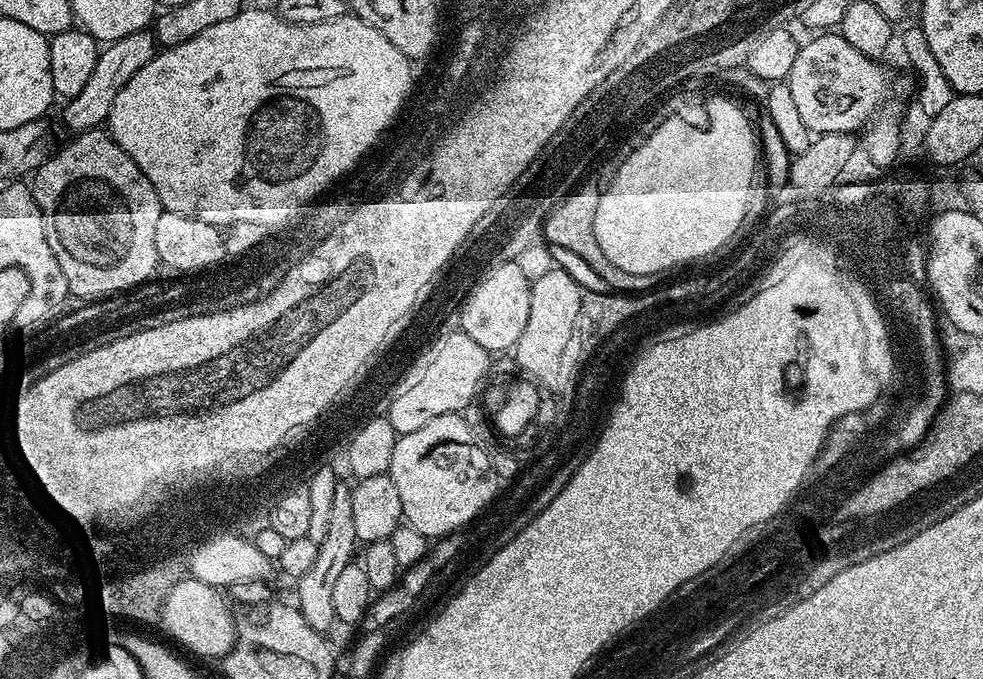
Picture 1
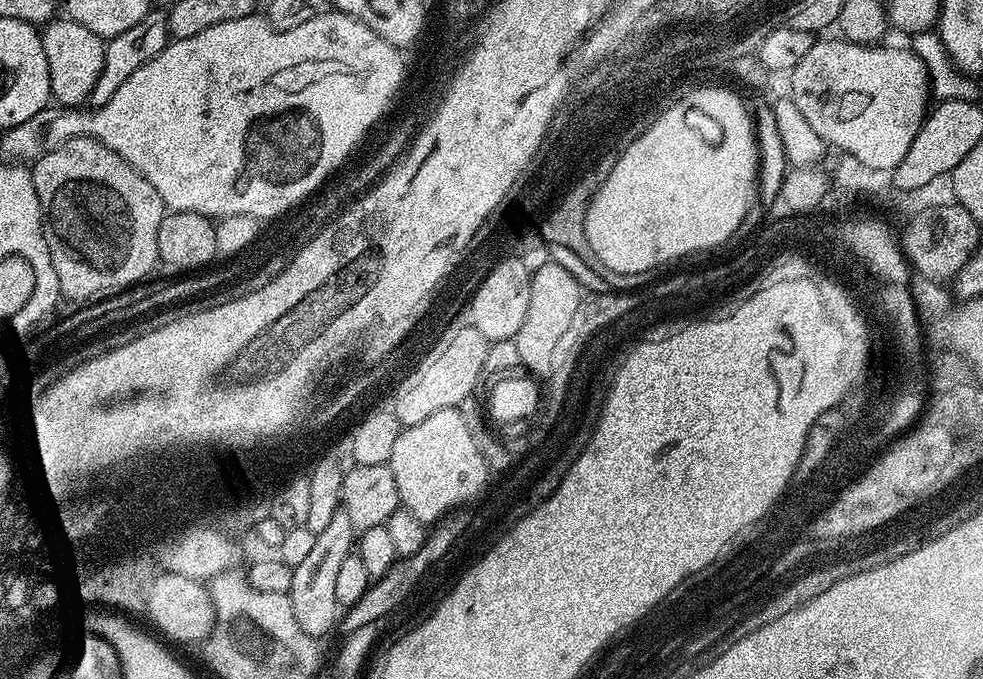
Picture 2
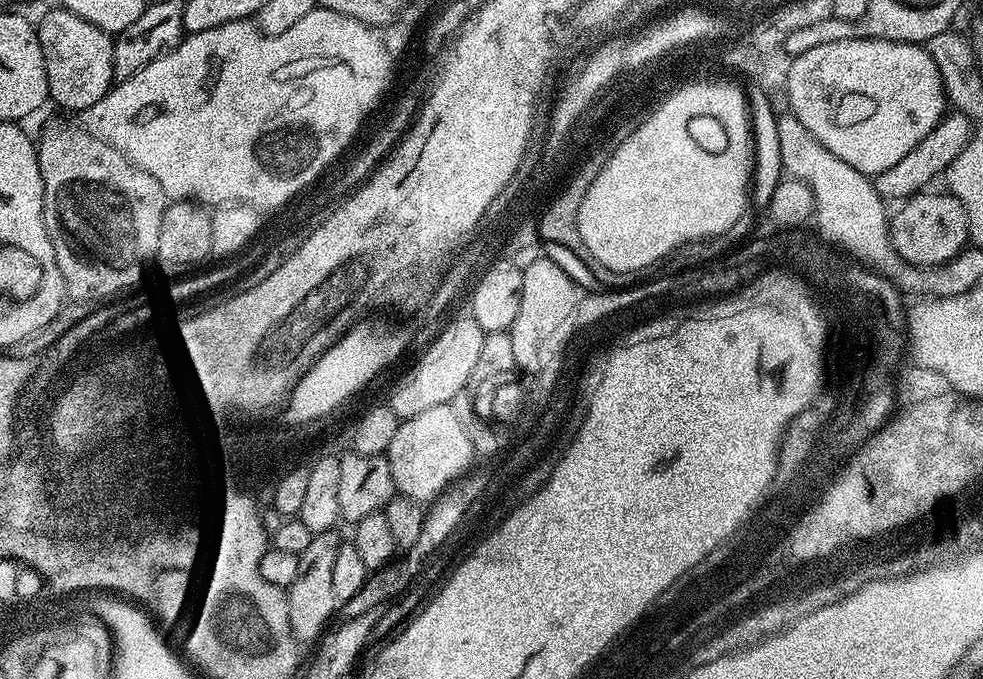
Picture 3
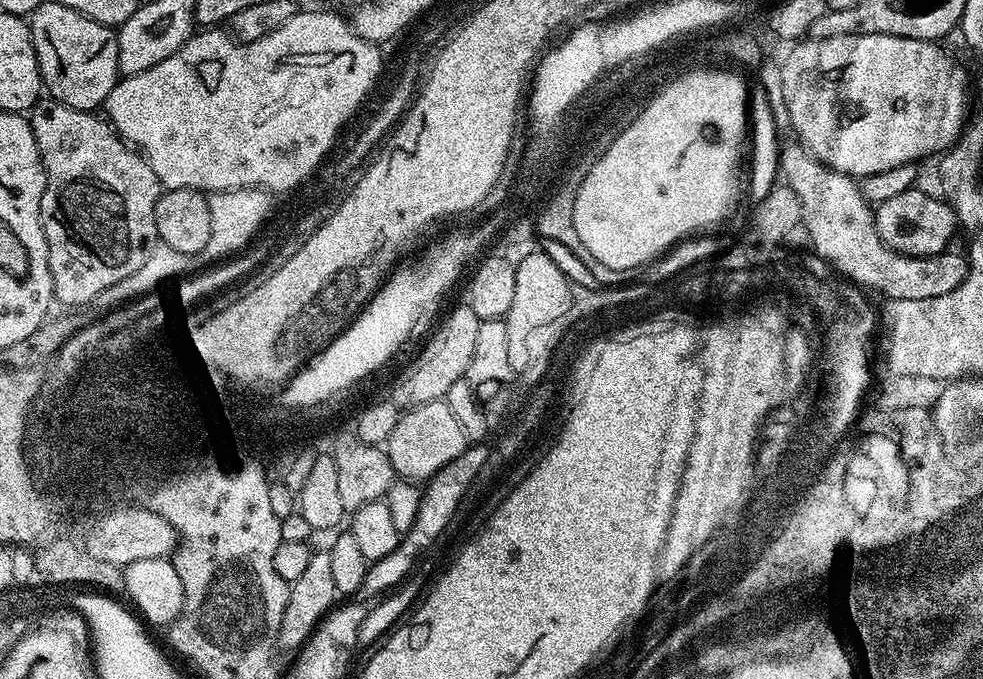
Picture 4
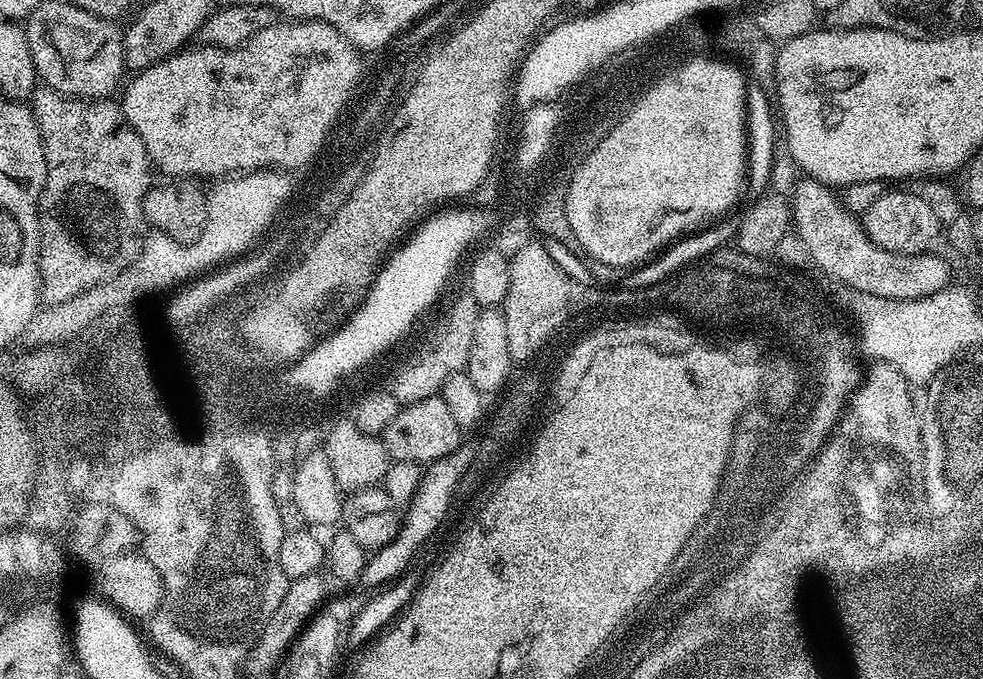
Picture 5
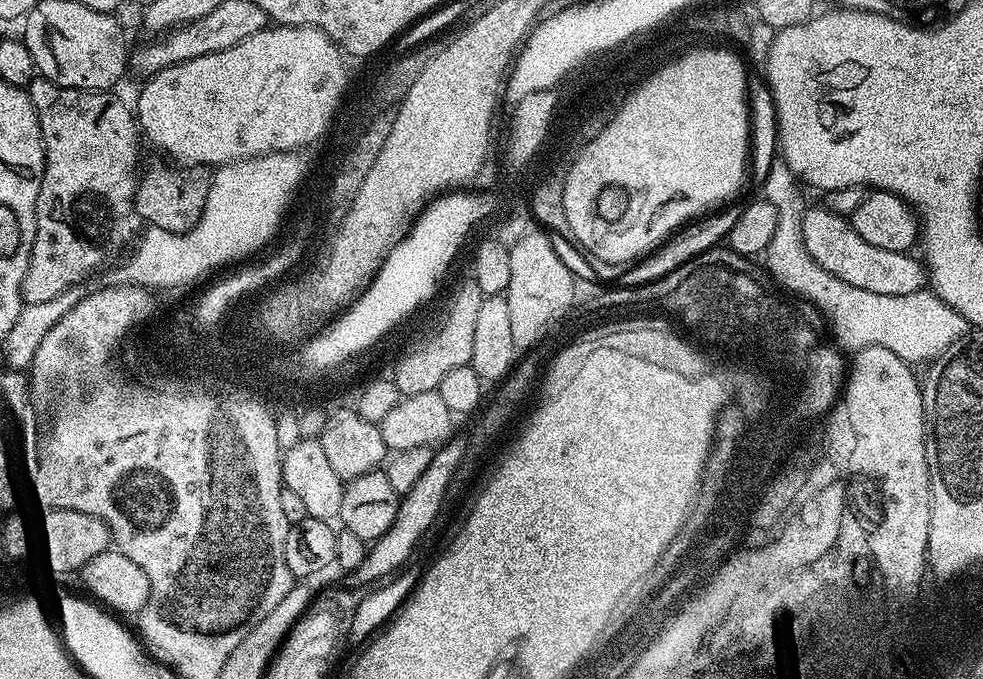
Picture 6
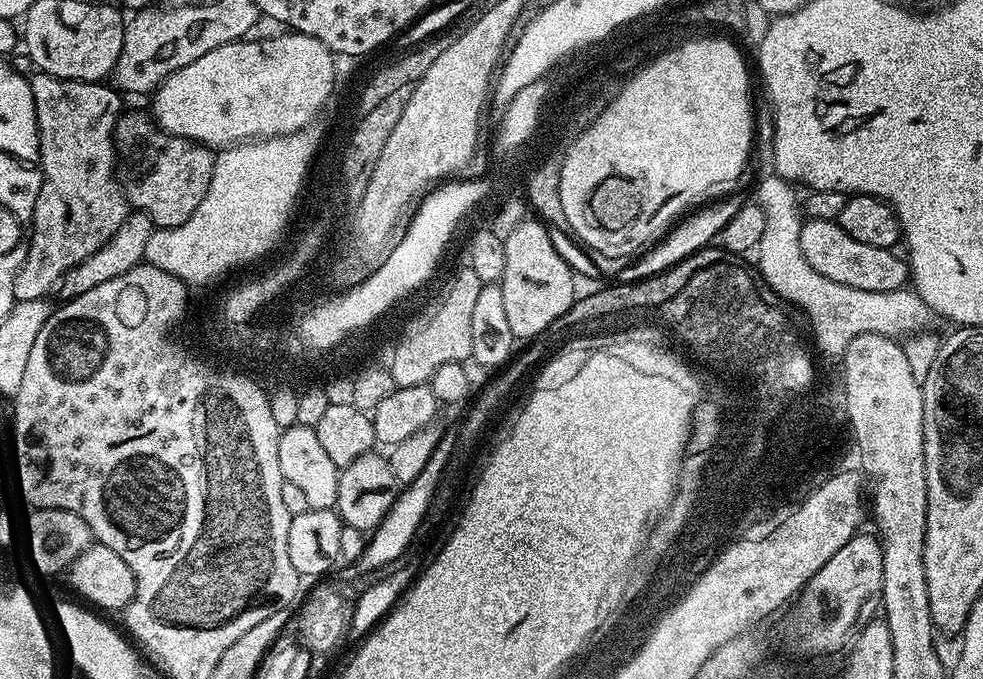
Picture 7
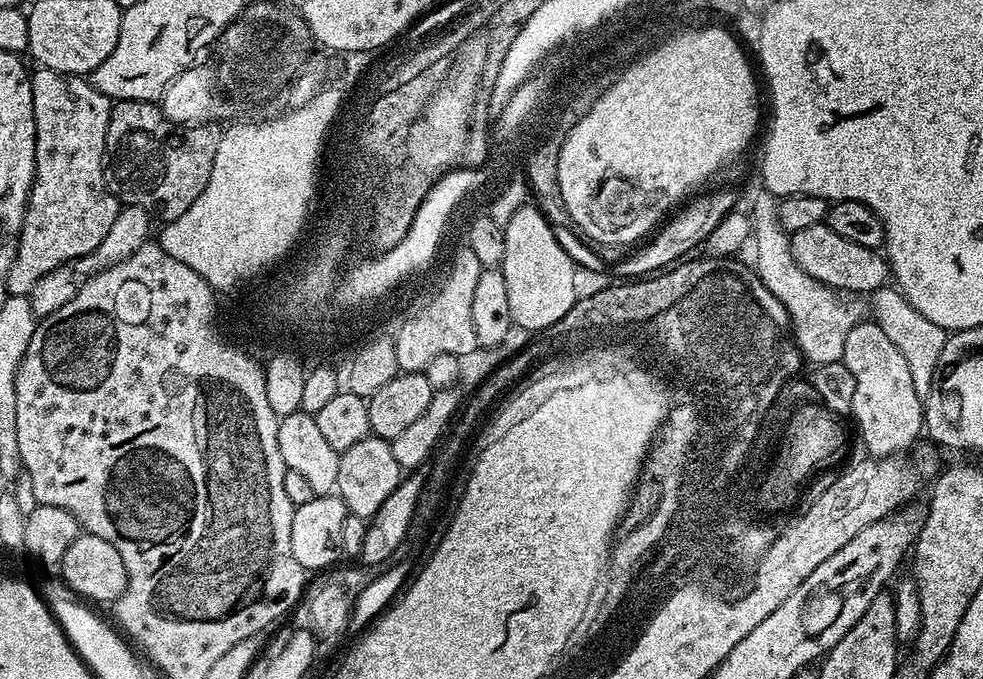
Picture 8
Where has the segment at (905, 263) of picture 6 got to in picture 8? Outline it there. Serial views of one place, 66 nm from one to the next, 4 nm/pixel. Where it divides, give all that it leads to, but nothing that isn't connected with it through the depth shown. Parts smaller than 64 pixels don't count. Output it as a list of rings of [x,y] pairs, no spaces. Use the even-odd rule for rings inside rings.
[[[827,224],[806,226],[806,230],[791,233],[794,262],[818,282],[841,294],[871,294],[887,285],[890,280],[890,265],[877,249],[858,246],[858,242],[849,242],[830,230]]]

